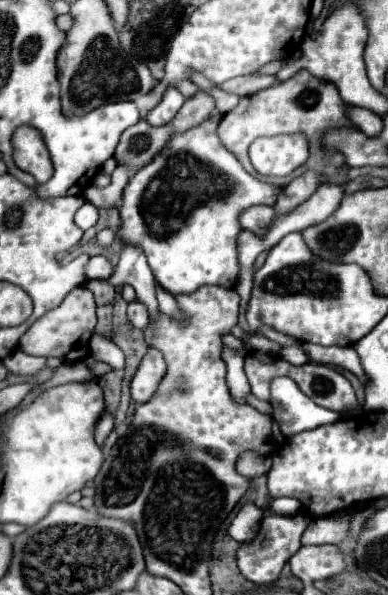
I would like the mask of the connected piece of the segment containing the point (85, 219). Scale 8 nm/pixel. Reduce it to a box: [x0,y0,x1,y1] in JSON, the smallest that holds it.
[74,200,98,230]

